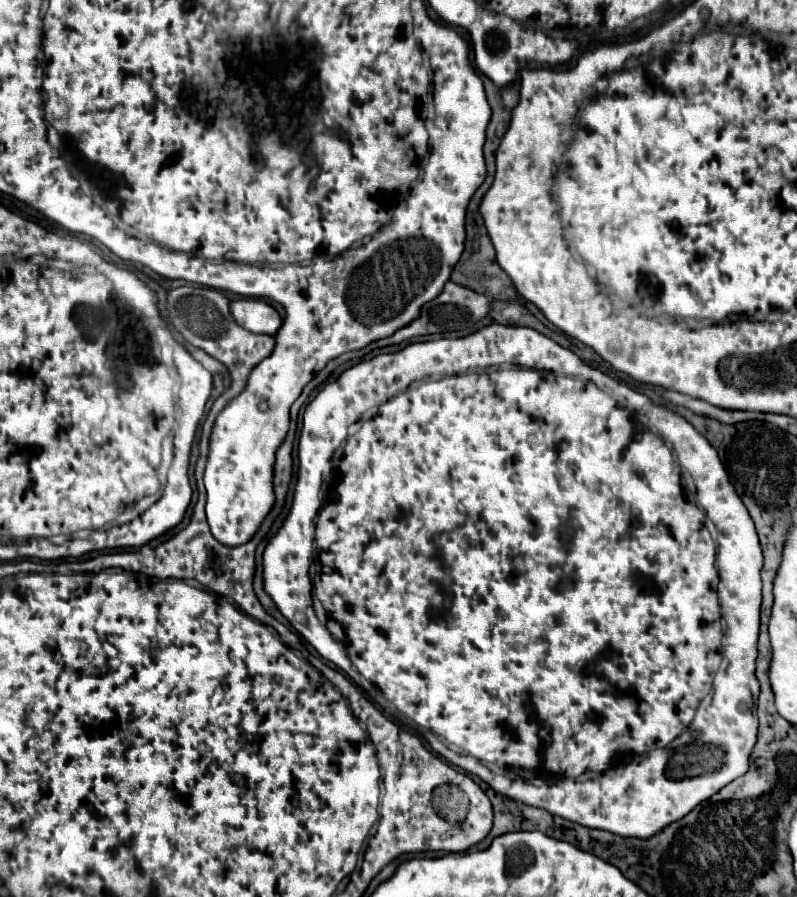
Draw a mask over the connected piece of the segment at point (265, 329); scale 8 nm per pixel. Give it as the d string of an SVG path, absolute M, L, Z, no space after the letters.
M255 299L231 301L231 315L243 329L257 335L275 335L281 327L279 313L265 301Z

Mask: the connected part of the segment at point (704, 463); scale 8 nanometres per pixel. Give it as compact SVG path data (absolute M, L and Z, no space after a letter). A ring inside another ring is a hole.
M491 323L491 325L487 325L487 327L483 327L483 329L479 329L479 331L475 331L475 333L471 333L471 335L467 335L467 337L459 337L459 339L437 339L437 341L423 341L423 343L413 343L413 345L407 345L407 347L405 347L405 349L401 349L401 351L397 351L397 353L389 353L389 355L377 355L377 357L373 357L373 359L363 359L363 361L359 361L359 363L355 363L355 365L353 365L353 367L349 367L349 369L345 369L345 371L343 371L343 373L341 373L341 375L339 375L339 377L337 377L337 381L333 381L333 383L329 383L329 385L327 385L327 387L323 387L323 389L321 389L321 391L319 391L319 393L317 393L317 397L315 397L315 399L313 399L313 401L311 401L311 403L309 403L309 405L307 405L307 409L305 409L305 413L303 413L303 431L301 431L301 437L299 437L299 477L297 477L297 485L295 485L295 495L293 495L293 505L291 505L291 511L289 511L289 515L287 515L287 517L285 517L285 521L283 521L283 525L281 525L281 529L279 529L279 531L277 531L277 533L275 533L275 535L273 535L273 537L271 537L271 539L269 539L269 543L267 543L267 547L265 547L265 553L263 553L263 587L265 587L265 593L267 593L267 595L269 595L269 597L271 597L271 599L273 599L273 603L275 603L275 605L277 605L277 609L279 609L279 611L281 611L281 615L283 615L283 617L285 617L285 619L287 619L287 621L289 621L289 623L291 623L291 627L293 627L293 629L295 629L295 631L297 631L297 633L299 633L299 635L303 635L303 637L305 637L305 639L307 639L307 641L309 641L309 643L311 643L311 645L313 645L313 647L315 647L315 651L317 651L317 653L319 653L319 655L321 655L321 657L323 657L323 659L327 659L327 661L329 661L329 663L333 663L333 665L335 665L335 667L339 667L339 669L341 669L341 671L345 671L345 673L347 673L347 675L349 675L349 677L351 677L351 679L353 679L353 681L355 681L355 679L359 679L359 673L361 673L361 675L363 675L363 677L365 677L365 679L367 679L367 681L369 681L369 683L373 683L373 685L377 685L377 687L379 687L379 691L381 691L381 693L383 693L383 697L385 697L385 699L389 699L389 701L391 701L391 703L393 703L393 705L395 705L395 707L397 707L397 709L399 709L399 711L401 711L401 713L403 713L403 715L405 715L405 716L406 716L406 717L407 717L407 718L408 718L408 719L410 719L410 720L411 720L411 721L413 721L413 722L414 722L414 723L415 723L415 724L416 724L416 725L419 725L419 727L425 727L425 729L427 729L427 731L423 731L423 737L425 737L425 739L427 739L427 743L429 743L429 745L431 745L431 749L433 749L433 751L435 751L435 753L439 753L439 755L441 755L441 757L445 757L445 759L447 759L447 761L449 761L449 763L453 763L453 765L457 765L457 767L461 767L461 769L463 769L463 771L467 771L467 773L473 773L473 775L477 775L477 777L481 777L481 779L483 779L483 781L485 781L485 783L487 783L487 785L491 785L491 787L493 787L493 789L495 789L495 791L497 791L497 793L501 793L501 795L505 795L505 797L509 797L509 799L515 799L515 801L521 801L521 803L527 803L527 805L531 805L531 807L539 807L539 809L545 809L545 811L549 811L549 813L553 813L553 815L559 815L559 817L563 817L563 819L569 819L569 821L573 821L573 823L579 823L579 825L583 825L583 827L591 827L591 829L603 829L603 831L609 831L609 833L615 833L615 835L623 835L623 837L643 837L643 839L647 839L647 837L653 837L653 835L655 835L655 833L659 833L659 831L661 831L661 829L663 829L663 827L667 827L667 825L669 825L669 823L673 823L673 821L677 821L677 819L681 819L681 817L685 817L685 815L687 815L687 813L689 813L689 811L693 811L693 809L695 809L695 807L697 807L697 805L699 805L699 803L701 803L701 801L705 801L705 799L709 799L709 797L711 797L711 795L713 795L713 793L715 793L715 791L719 791L719 789L723 789L723 787L725 787L725 785L729 785L729 783L731 783L731 781L733 781L733 779L737 779L737 777L741 777L741 775L745 775L745 773L747 773L747 769L749 769L749 755L751 755L751 749L753 749L753 745L755 745L755 741L757 741L757 697L759 697L759 681L757 681L757 677L755 677L755 659L757 659L757 633L759 633L759 605L761 605L761 567L763 567L763 553L761 553L761 547L759 547L759 539L757 539L757 531L755 531L755 525L753 525L753 521L751 521L751 515L749 515L749 513L747 513L747 509L745 509L745 505L743 505L743 501L741 501L741 499L739 499L739 497L737 497L737 493L735 493L735 487L733 487L733 485L731 485L731 481L729 481L729 477L727 477L727 471L725 471L725 467L723 467L723 463L721 463L721 461L719 461L719 455L717 455L717 453L715 453L715 449L713 449L713 447L711 447L711 443L709 443L709 441L707 441L707 439L705 439L705 437L703 437L703 435L701 435L701 433L697 433L697 429L695 429L695 427L693 427L693 425L689 425L689 423L687 423L687 421L685 421L685 419L683 419L683 417L681 417L681 415L677 415L677 413L675 413L675 411L671 411L671 409L667 409L667 407L663 407L663 405L657 405L657 403L653 403L653 401L651 401L651 399L649 399L649 398L648 398L648 397L647 397L647 396L645 396L645 395L644 395L644 394L641 394L641 393L639 393L639 392L637 392L637 391L635 391L635 390L633 390L633 389L632 389L632 388L630 388L630 387L628 387L628 385L627 385L627 384L625 384L625 383L623 383L623 382L621 382L621 381L617 381L617 380L615 380L615 379L613 379L613 378L611 378L611 377L610 377L610 376L608 376L608 375L606 375L606 374L604 374L604 373L603 373L603 372L601 372L601 371L600 371L600 370L599 370L599 369L596 369L596 368L595 368L595 369L594 369L594 368L593 368L593 367L591 367L591 366L589 366L589 365L587 365L587 364L585 364L585 363L584 363L584 362L583 362L583 361L582 361L582 360L581 360L581 359L580 359L580 358L579 358L579 357L577 357L577 355L575 355L575 353L571 353L571 351L569 351L569 353L563 353L563 351L569 351L569 349L565 349L565 347L561 347L561 345L559 345L559 343L555 343L555 341L553 341L553 339L549 339L549 337L545 337L545 335L541 335L541 333L537 333L537 331L533 331L533 329L529 329L529 327L515 327L515 325L501 325L501 323ZM431 375L445 375L445 377L443 377L443 379L441 379L441 381L429 381L429 383L421 383L421 385L411 385L411 383L413 383L413 381L421 381L421 379L427 379L427 377L431 377ZM375 405L379 405L379 407L377 407L377 411L375 411L375 413L373 413L373 415L371 415L371 417L369 417L369 419L365 419L365 423L363 423L363 427L361 427L361 429L359 429L359 431L357 431L357 433L355 433L355 435L353 435L353 437L349 437L349 439L347 439L347 435L348 435L348 429L349 429L349 425L353 425L353 423L357 423L357 421L359 421L359 419L361 419L361 415L363 415L363 413L365 413L365 411L369 411L369 409L371 409L371 407L375 407ZM345 439L347 439L347 445L345 445L345 449L343 449L343 461L341 461L341 465L339 465L339 469L341 469L341 479L337 479L337 481L335 481L335 483L333 483L333 485L331 485L331 489L329 489L329 497L327 497L327 501L325 501L325 503L323 503L323 502L322 502L322 494L321 494L321 493L319 493L319 492L321 492L321 476L322 476L322 474L323 474L323 472L326 472L326 471L325 471L325 469L327 469L327 468L332 468L332 462L330 462L330 461L331 461L331 459L333 459L333 455L335 455L335 451L337 451L337 449L339 449L339 447L340 447L340 446L341 446L341 445L342 445L342 443L343 443L343 441L345 441ZM369 477L375 477L375 485L369 485ZM314 539L315 539L315 543L317 543L317 549L315 549L315 551L317 551L317 557L319 557L319 563L321 563L321 569L319 569L319 573L316 573L316 575L315 575L315 576L314 576L314 578L313 578L313 587L314 587L314 589L313 589L313 598L314 598L314 597L315 597L315 598L317 598L317 599L318 599L318 600L319 600L319 601L320 601L320 602L321 602L321 603L323 603L323 607L325 607L325 610L326 610L326 611L327 611L327 613L328 613L328 615L329 615L329 619L330 619L330 618L331 618L331 619L335 619L335 621L337 621L337 623L339 623L339 625L341 625L341 629L343 629L343 631L345 631L345 641L341 641L341 643L343 643L343 645L345 645L345 649L343 649L343 645L339 645L339 641L337 641L337 639L333 639L333 637L331 637L331 633L329 633L329 631L327 631L327 627L325 627L325 625L323 625L323 623L321 623L321 621L319 621L319 619L317 619L317 615L315 615L315 609L313 609L313 599L312 599L312 598L311 598L311 596L312 596L312 581L311 581L311 579L309 579L309 565L311 565L311 563L312 563L312 552L313 552L313 550L314 550ZM689 745L697 745L697 749L693 749L693 751L691 751L691 753L683 753L683 751L685 751L685 747L689 747ZM483 763L491 763L491 765L497 765L497 767L499 767L499 769L497 769L497 771L495 771L495 773L493 773L493 771L491 771L491 769L487 769L487 767L485 767L485 765L483 765Z

